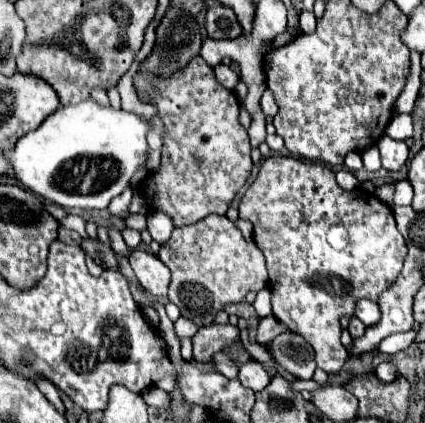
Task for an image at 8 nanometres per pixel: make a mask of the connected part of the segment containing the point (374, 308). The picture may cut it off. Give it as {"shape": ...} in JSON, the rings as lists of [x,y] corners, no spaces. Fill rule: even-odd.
{"shape":[[[359,299],[357,301],[357,307],[355,307],[355,317],[361,319],[367,327],[379,323],[381,319],[381,311],[379,311],[379,305],[369,301],[369,299]]]}

